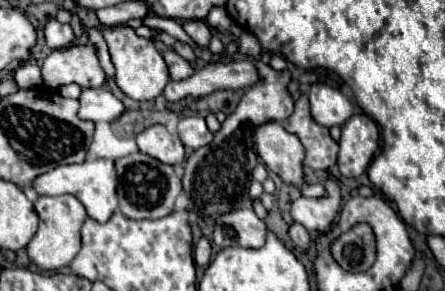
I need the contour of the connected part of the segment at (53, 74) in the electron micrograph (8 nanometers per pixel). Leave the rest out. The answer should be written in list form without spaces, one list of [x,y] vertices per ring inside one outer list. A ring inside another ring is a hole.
[[[87,43],[51,51],[43,61],[43,83],[53,89],[69,83],[101,87],[105,83],[105,71],[97,59],[97,47]]]

